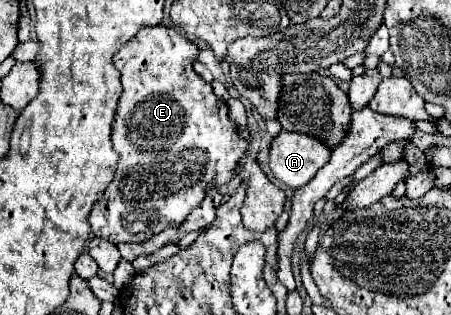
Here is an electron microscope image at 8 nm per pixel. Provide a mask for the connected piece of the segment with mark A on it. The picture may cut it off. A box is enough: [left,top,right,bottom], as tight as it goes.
[271,132,329,190]

